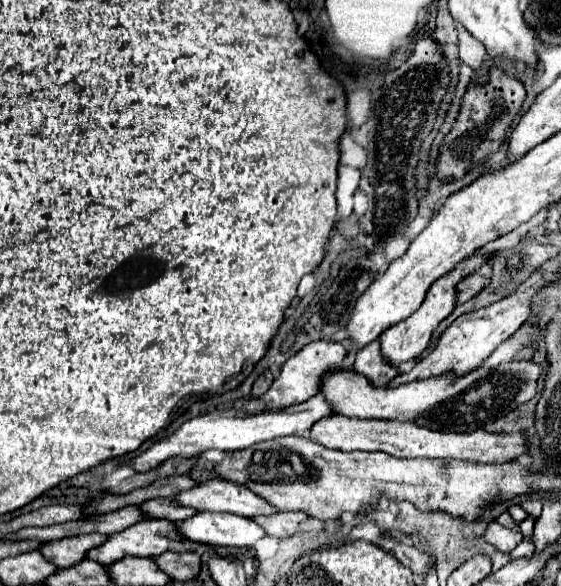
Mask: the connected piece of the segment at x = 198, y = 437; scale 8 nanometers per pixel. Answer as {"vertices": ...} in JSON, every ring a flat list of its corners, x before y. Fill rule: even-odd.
{"vertices":[[311,397,309,401,305,403,299,403,283,409,277,409,277,411,261,411,261,413,255,413,255,415,247,415,247,413,237,413,237,411,213,411,213,413,205,413,205,415,197,415,189,421,185,421,177,431,173,431,171,435,159,439,159,441,153,441,151,447,125,461,127,467,131,467,135,473,143,473,143,471,149,471,153,469,155,465,159,465,161,461,169,459,169,457,191,457,191,455,199,455,207,449,221,449,221,451,229,451,229,449,247,449,255,443,261,443,261,441,267,441,267,439,273,439,273,437,283,437,283,435,293,435,293,433,303,433,307,431,315,421,319,421,321,417,325,415,331,415,333,409,331,405,321,397]]}

